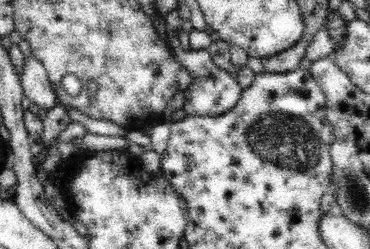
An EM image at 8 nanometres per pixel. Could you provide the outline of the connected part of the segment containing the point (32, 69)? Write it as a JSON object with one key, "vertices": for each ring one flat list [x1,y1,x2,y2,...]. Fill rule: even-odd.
{"vertices":[[36,56,26,57,21,74,24,96,47,111,57,106,57,95,49,81,48,72]]}

